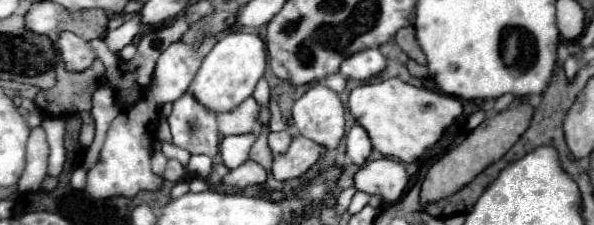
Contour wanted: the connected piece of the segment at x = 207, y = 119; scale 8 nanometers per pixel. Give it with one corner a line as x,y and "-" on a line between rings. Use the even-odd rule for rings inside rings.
189,91
173,103
173,111
167,117
167,123
177,147
209,157
217,155
219,131
215,113
207,111
207,107
203,107

